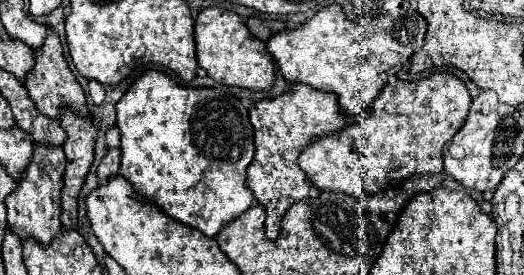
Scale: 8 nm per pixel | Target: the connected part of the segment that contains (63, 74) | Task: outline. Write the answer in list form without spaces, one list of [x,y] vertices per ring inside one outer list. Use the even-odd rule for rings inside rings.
[[[45,25],[47,27],[47,37],[45,37],[45,43],[37,49],[33,49],[35,53],[35,67],[25,75],[23,79],[23,85],[27,87],[29,91],[29,97],[35,101],[35,107],[51,117],[51,119],[57,119],[59,117],[59,107],[65,103],[69,105],[71,109],[75,109],[77,113],[81,115],[87,115],[87,103],[85,103],[85,93],[81,89],[81,85],[77,83],[75,75],[71,73],[65,57],[63,57],[63,47],[59,43],[59,35],[53,31],[51,25]]]

